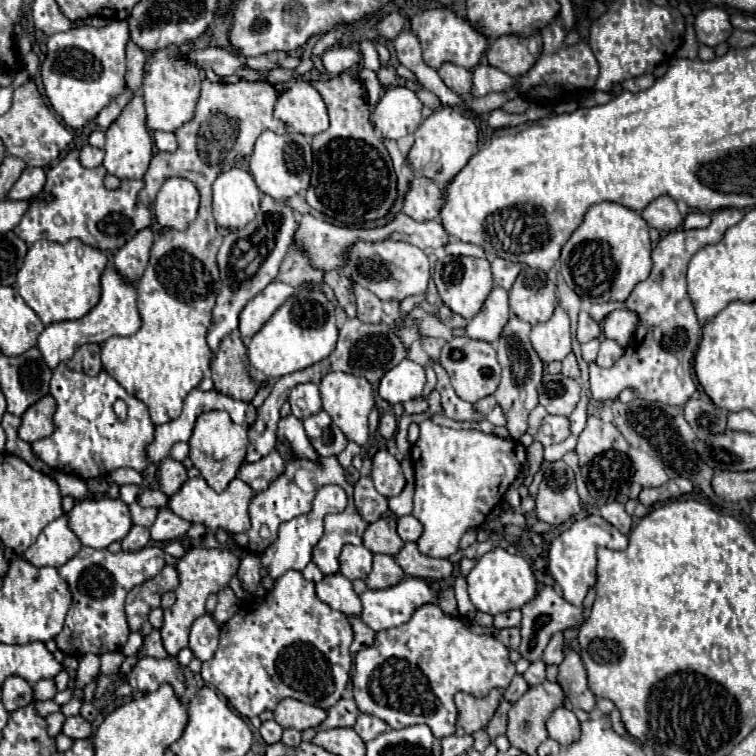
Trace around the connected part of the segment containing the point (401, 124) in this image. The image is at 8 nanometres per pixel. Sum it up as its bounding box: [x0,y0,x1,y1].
[372,86,422,170]

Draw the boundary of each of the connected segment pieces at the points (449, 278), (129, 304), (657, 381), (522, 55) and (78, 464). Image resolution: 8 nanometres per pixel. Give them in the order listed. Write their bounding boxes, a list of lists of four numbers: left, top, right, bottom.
[[432,256,494,320],[38,266,142,368],[588,208,742,406],[486,36,536,78],[32,364,154,478]]

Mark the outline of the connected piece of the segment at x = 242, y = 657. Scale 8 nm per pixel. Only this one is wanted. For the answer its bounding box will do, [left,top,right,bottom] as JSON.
[202,570,352,718]

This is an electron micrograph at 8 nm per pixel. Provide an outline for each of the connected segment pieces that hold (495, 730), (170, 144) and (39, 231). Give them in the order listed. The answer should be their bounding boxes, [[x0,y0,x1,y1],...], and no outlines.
[[486,700,512,740],[154,132,176,152],[14,148,150,252]]

